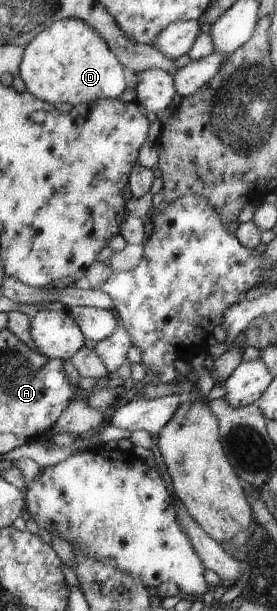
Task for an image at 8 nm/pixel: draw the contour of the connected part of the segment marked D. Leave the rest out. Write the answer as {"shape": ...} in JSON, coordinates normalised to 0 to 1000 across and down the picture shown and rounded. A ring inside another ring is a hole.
{"shape":[[[271,29],[202,34],[83,82],[69,126],[94,149],[162,167],[292,173],[347,162],[422,162],[458,142],[444,105],[390,70],[318,38]]]}

